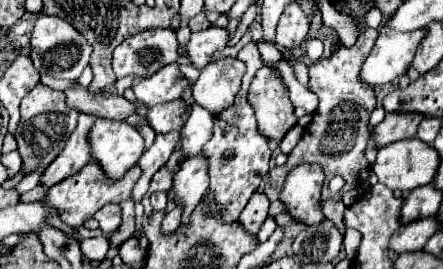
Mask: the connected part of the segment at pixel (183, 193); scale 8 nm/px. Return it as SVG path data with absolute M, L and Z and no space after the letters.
M202 155L186 159L172 179L174 203L182 205L182 223L180 223L182 227L190 223L190 215L204 197L206 189L208 189L208 175L206 175L206 163L202 163Z

